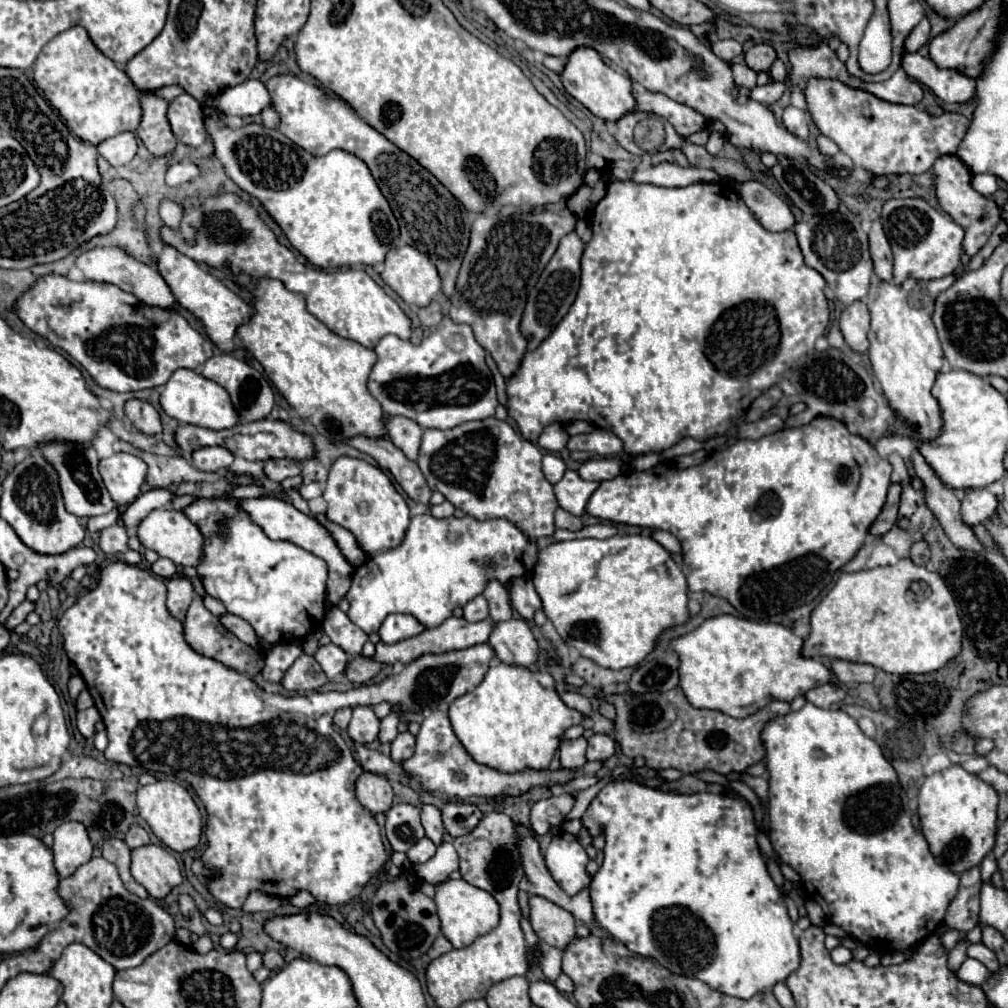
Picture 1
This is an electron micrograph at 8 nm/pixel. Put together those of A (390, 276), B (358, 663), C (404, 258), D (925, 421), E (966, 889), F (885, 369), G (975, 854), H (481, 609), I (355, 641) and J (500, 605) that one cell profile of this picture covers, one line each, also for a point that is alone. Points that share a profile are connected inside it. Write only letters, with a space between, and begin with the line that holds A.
A C
B
D F
E
G
H
I
J

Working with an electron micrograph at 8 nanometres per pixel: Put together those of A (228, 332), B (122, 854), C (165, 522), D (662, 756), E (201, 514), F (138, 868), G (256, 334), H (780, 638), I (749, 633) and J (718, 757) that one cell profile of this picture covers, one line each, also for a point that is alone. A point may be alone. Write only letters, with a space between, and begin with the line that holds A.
A
B
C
D J
E
F
G
H I

